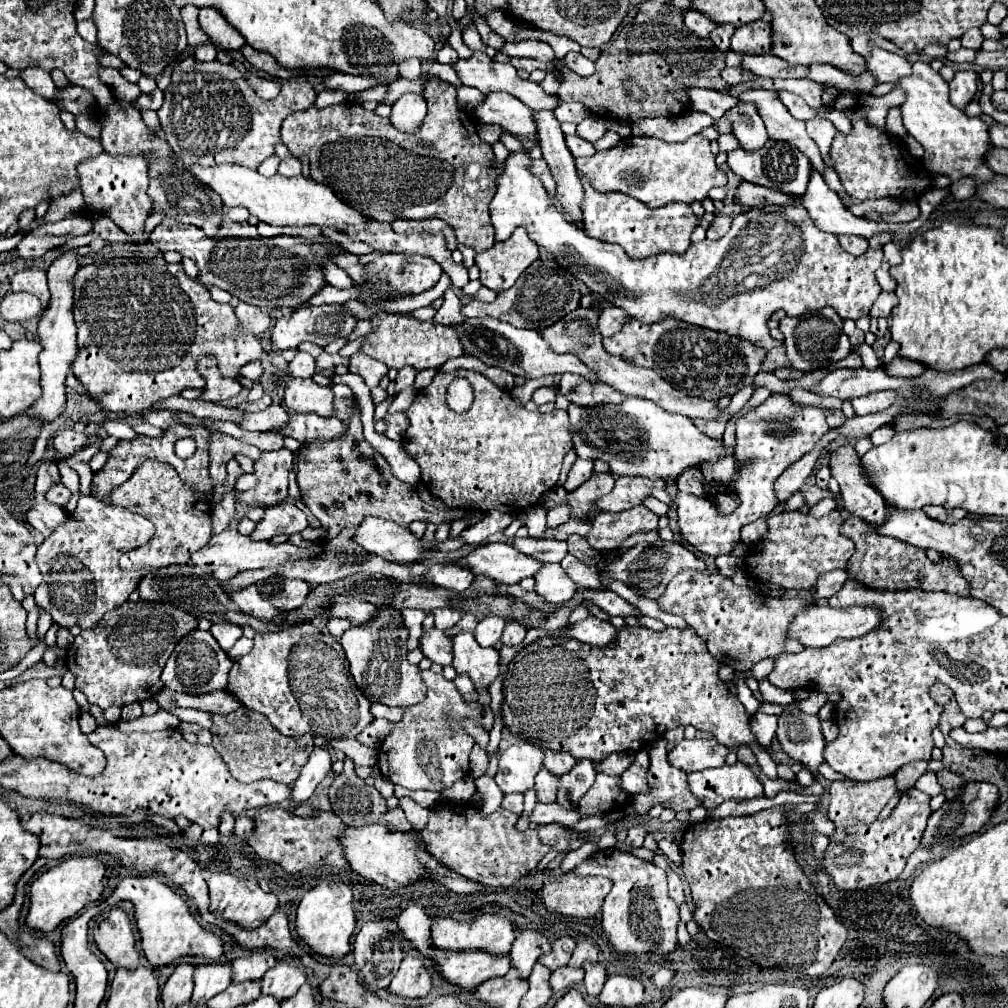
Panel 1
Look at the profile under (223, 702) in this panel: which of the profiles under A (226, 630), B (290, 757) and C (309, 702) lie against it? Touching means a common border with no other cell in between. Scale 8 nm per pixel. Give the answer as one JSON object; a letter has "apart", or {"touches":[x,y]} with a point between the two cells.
{"A":"apart","B":{"touches":[228,712]},"C":{"touches":[233,696]}}

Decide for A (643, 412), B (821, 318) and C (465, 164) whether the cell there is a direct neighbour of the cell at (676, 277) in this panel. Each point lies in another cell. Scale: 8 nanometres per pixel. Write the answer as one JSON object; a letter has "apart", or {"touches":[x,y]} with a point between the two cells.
{"A":"apart","B":{"touches":[818,309]},"C":{"touches":[490,202]}}

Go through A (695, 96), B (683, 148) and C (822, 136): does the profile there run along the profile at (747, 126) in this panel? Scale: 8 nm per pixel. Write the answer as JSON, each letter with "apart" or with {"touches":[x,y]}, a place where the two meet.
{"A":{"touches":[730,108]},"B":"apart","C":"apart"}

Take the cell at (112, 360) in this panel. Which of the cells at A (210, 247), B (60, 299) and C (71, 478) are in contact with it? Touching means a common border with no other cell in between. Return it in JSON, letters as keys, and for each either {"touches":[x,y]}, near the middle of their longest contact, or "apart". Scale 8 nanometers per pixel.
{"A":{"touches":[202,283]},"B":{"touches":[74,318]},"C":"apart"}

